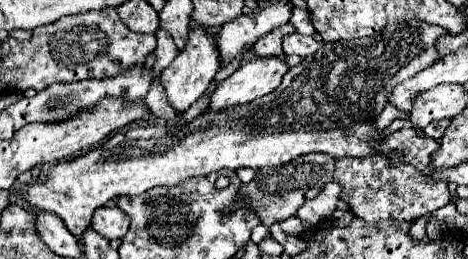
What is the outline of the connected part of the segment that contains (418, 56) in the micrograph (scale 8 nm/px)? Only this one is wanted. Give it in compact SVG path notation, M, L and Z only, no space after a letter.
M414 19L408 23L386 25L384 31L366 39L326 43L322 51L316 51L314 55L302 59L300 65L292 67L284 75L280 87L270 95L242 107L230 107L220 113L208 111L206 115L200 115L184 127L168 127L164 123L156 123L118 131L90 153L52 165L42 181L34 181L24 187L26 199L40 211L56 213L64 221L68 231L76 239L82 239L82 233L90 225L90 219L98 207L120 195L142 195L154 185L174 185L182 183L184 179L202 177L220 169L236 171L240 167L274 167L278 163L288 163L304 153L326 153L330 157L374 155L374 151L370 151L370 139L378 139L380 135L374 129L376 115L384 109L390 93L398 83L414 77L418 71L426 69L438 59L436 43L444 35L448 35L444 27Z

